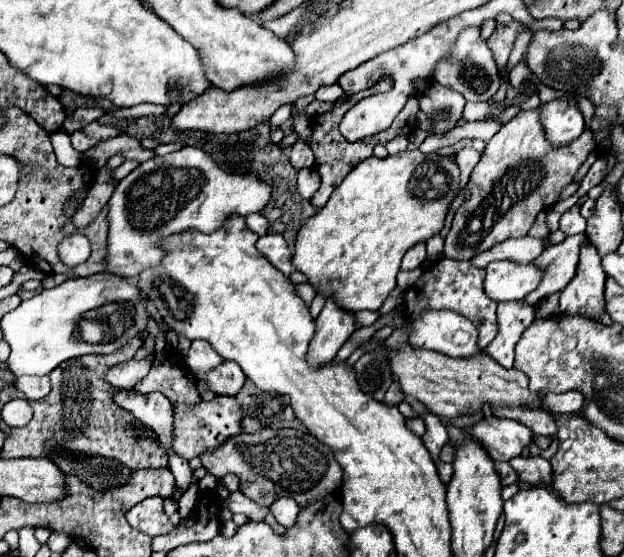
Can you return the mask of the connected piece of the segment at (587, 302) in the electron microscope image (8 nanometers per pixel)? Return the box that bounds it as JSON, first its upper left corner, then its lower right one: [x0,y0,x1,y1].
[561,245,607,319]

